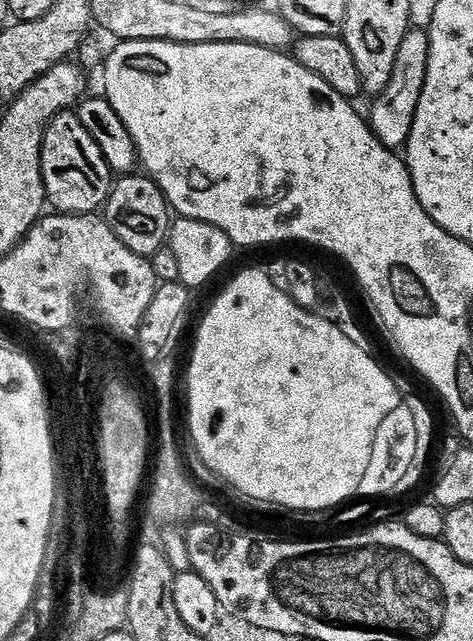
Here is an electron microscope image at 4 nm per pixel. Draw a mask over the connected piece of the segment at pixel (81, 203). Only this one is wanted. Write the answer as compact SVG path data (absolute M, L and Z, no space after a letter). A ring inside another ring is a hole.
M65 114L56 117L47 135L44 136L42 153L42 174L46 200L57 213L65 216L89 216L107 209L112 198L114 173L106 162L98 142L90 138L86 126L75 115Z

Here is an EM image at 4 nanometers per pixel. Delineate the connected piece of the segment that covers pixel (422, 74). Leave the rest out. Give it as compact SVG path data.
M421 30L409 31L402 42L402 50L398 52L396 69L392 71L392 77L383 92L375 97L376 105L370 115L370 127L372 133L378 137L387 148L400 150L407 145L412 137L412 127L416 121L418 102L422 98L422 90L426 86L426 70L428 69L428 34Z

